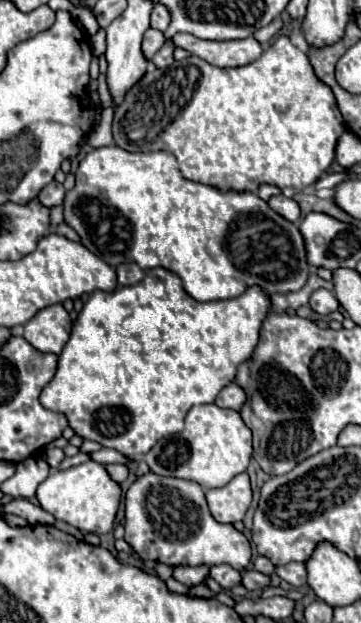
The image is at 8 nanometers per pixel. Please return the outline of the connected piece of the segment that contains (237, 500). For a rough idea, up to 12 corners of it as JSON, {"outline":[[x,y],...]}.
{"outline":[[247,473],[209,489],[215,521],[241,521],[251,505]]}

